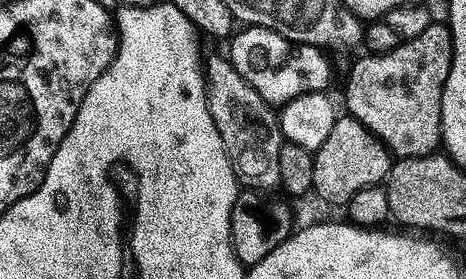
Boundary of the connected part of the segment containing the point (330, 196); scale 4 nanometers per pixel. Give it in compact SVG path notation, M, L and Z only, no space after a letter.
M349 115L337 118L332 135L314 158L314 188L330 205L349 206L360 191L381 186L392 168L392 153L370 133L369 127Z

